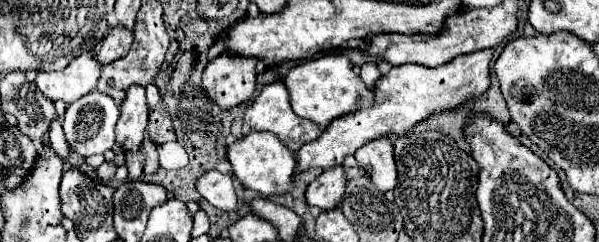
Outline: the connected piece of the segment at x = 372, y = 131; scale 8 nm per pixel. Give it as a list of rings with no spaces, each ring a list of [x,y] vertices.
[[[494,49],[474,51],[466,55],[454,57],[450,63],[444,63],[436,69],[422,65],[396,65],[388,75],[378,79],[374,89],[374,103],[370,109],[354,111],[344,115],[342,119],[334,119],[330,127],[320,135],[320,139],[306,143],[298,153],[298,171],[306,171],[312,167],[330,169],[342,165],[346,155],[354,155],[362,145],[380,137],[402,137],[416,123],[432,117],[434,113],[458,109],[464,103],[480,97],[490,87],[490,59]]]

